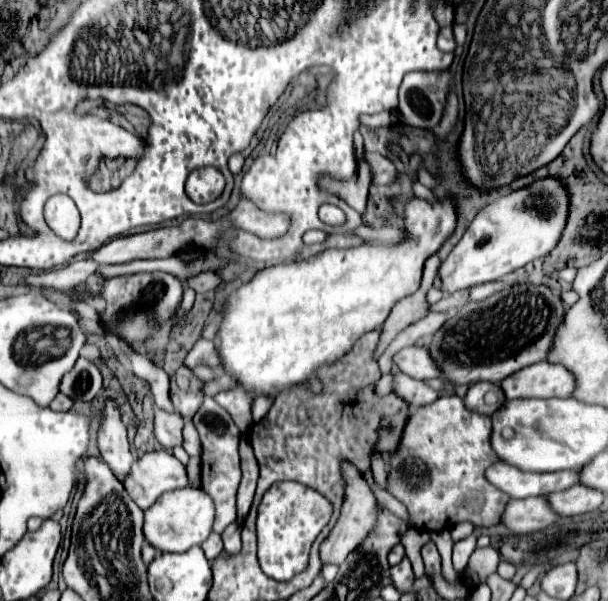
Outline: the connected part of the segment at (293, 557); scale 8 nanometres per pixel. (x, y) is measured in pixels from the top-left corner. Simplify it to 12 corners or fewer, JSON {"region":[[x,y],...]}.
{"region":[[296,481],[258,507],[258,561],[276,581],[308,569],[332,503]]}

